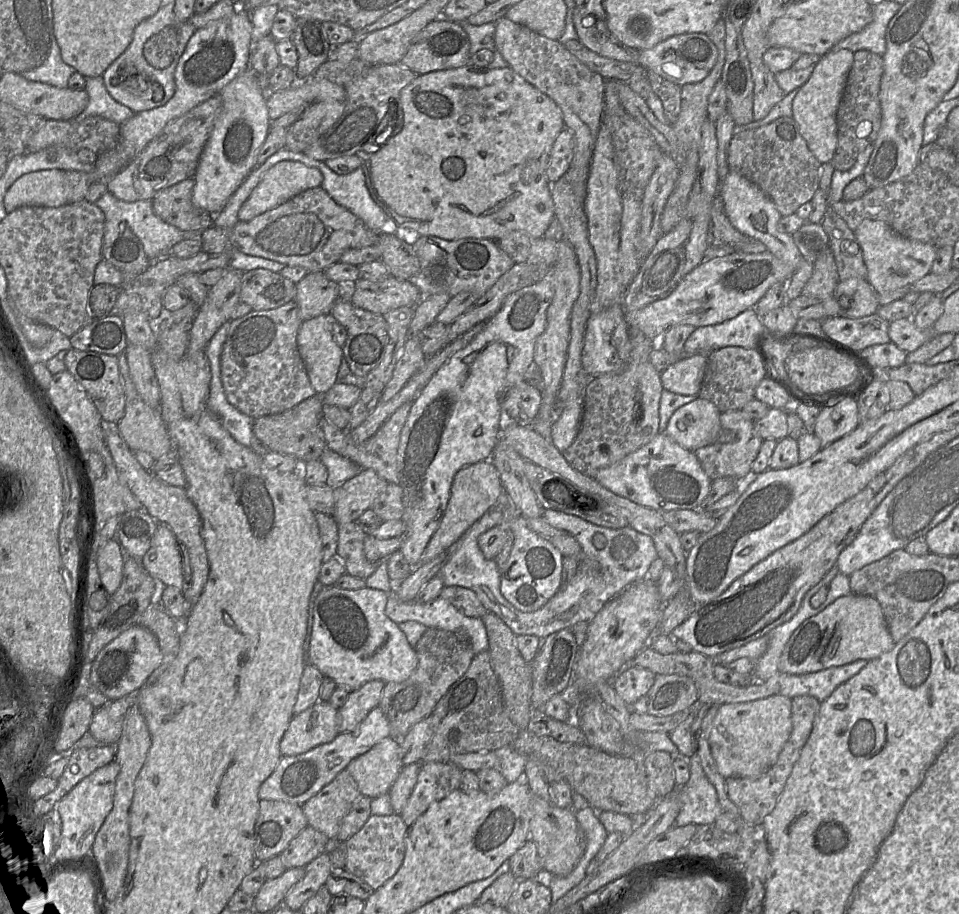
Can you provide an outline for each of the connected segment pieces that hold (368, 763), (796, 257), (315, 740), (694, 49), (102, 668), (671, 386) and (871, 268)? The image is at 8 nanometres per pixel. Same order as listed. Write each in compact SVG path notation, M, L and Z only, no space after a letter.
M390 736L381 740L367 753L350 762L346 767L346 771L355 780L361 795L372 800L389 793L403 767L399 740Z
M730 170L720 185L718 195L723 202L725 214L737 230L750 238L763 242L767 246L767 251L794 270L798 267L801 260L798 247L790 234L779 230L781 214L763 190L743 175Z
M319 701L293 716L280 742L280 753L297 756L332 742L338 734L338 710L328 702Z
M686 33L671 36L659 42L653 48L639 51L638 64L682 87L703 80L715 65L717 58L717 47L707 34Z
M133 625L108 643L97 654L91 665L90 680L109 700L134 695L162 662L157 638L148 629Z
M693 354L669 365L660 373L663 388L680 395L698 395L707 357L705 354Z
M864 219L854 233L861 246L863 260L867 267L867 281L876 294L909 285L931 272L938 249L935 246L905 238L882 220Z

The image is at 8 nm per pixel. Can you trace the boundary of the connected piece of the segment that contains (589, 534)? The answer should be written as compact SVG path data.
M545 509L543 516L545 521L552 527L565 530L572 535L581 546L581 550L589 556L598 555L598 549L593 544L596 533L613 533L625 528L611 529L592 524L578 516L566 514L557 510Z

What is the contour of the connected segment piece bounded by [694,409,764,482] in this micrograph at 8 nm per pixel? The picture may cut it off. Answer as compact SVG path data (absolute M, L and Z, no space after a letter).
M740 410L726 411L720 414L720 424L723 429L736 433L736 440L728 443L713 443L694 451L707 476L713 481L721 477L732 477L741 482L751 475L751 464L756 459L763 439L754 428L752 420L745 412Z

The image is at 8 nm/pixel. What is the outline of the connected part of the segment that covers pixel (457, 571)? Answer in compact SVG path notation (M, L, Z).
M490 509L478 521L476 521L458 540L456 549L441 567L438 575L444 586L461 586L475 592L478 599L492 613L502 613L510 617L504 610L498 607L497 602L501 601L500 591L501 575L495 560L487 559L478 546L478 537L485 531L496 525L504 524L504 509Z

